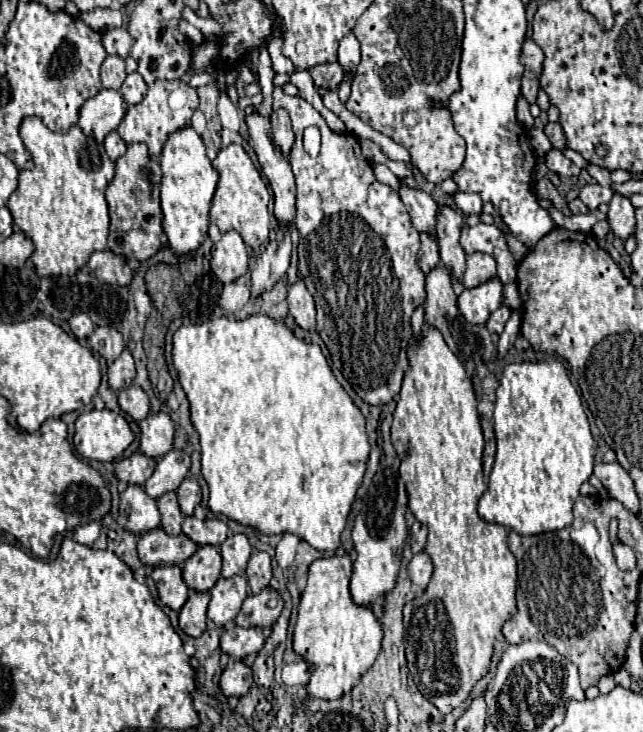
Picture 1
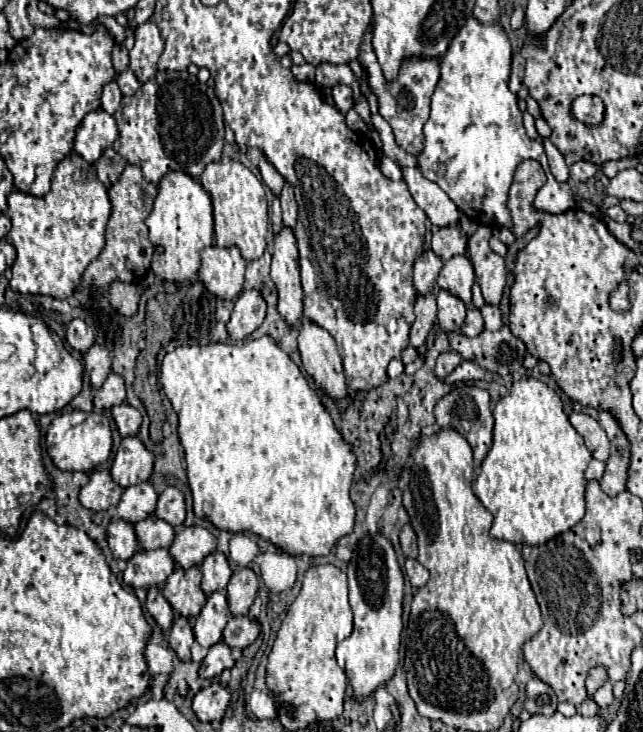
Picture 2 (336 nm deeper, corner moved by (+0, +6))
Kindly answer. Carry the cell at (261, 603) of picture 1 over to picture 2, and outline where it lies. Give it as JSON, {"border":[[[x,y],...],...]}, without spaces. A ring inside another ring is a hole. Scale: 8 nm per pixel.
{"border":[[[240,616],[240,618],[228,620],[228,624],[222,632],[222,640],[230,648],[244,650],[248,644],[252,644],[256,640],[258,634],[260,634],[260,624],[256,620],[250,620],[248,616]]]}

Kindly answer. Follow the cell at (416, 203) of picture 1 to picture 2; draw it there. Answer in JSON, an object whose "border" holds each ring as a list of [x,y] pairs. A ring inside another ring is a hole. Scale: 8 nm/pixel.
{"border":[[[424,252],[416,264],[414,264],[414,288],[420,296],[426,296],[432,292],[432,286],[436,284],[436,278],[440,274],[442,260],[436,258],[432,252]]]}

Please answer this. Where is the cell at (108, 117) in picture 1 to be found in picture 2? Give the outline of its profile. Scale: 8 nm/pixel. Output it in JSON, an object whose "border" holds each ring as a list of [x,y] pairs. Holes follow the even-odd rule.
{"border":[[[94,110],[88,112],[82,118],[80,126],[76,128],[74,152],[82,156],[88,164],[96,164],[102,152],[110,148],[116,138],[118,138],[116,120],[110,114],[104,114],[104,110]]]}

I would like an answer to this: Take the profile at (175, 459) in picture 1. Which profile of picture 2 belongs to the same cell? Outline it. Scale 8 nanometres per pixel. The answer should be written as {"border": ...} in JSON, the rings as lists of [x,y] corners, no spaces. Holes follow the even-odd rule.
{"border":[[[142,482],[142,484],[130,486],[122,492],[116,512],[124,522],[136,524],[154,512],[156,502],[158,502],[158,494],[152,488],[152,484]]]}

